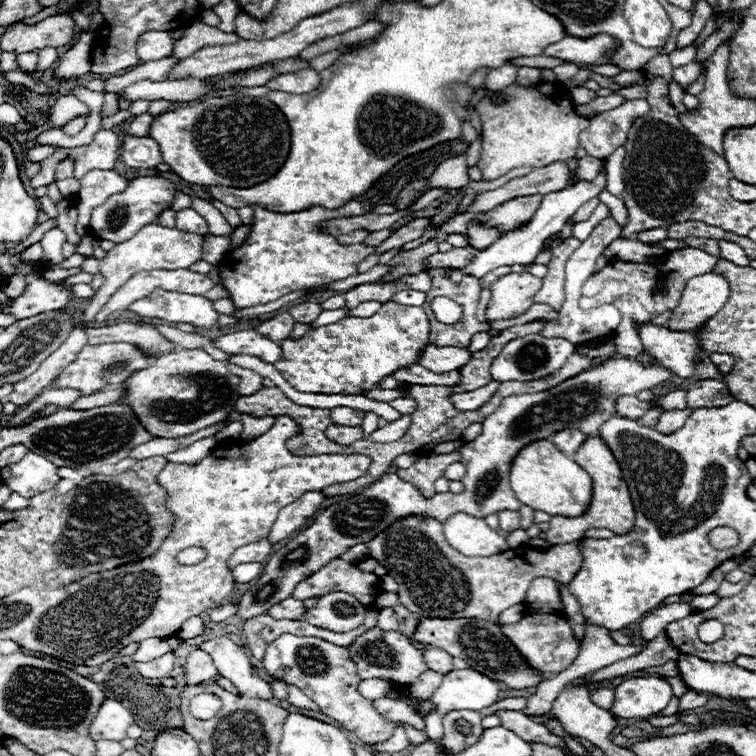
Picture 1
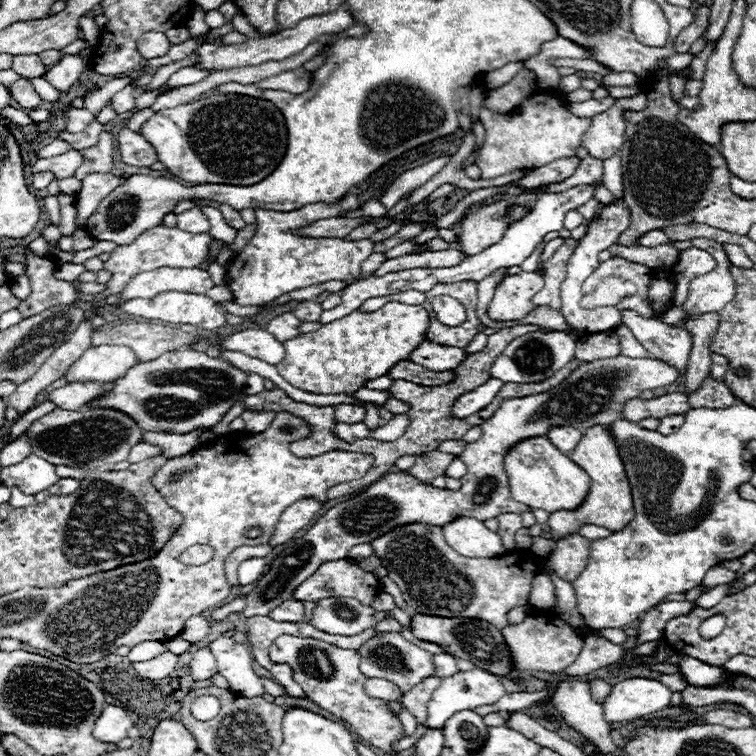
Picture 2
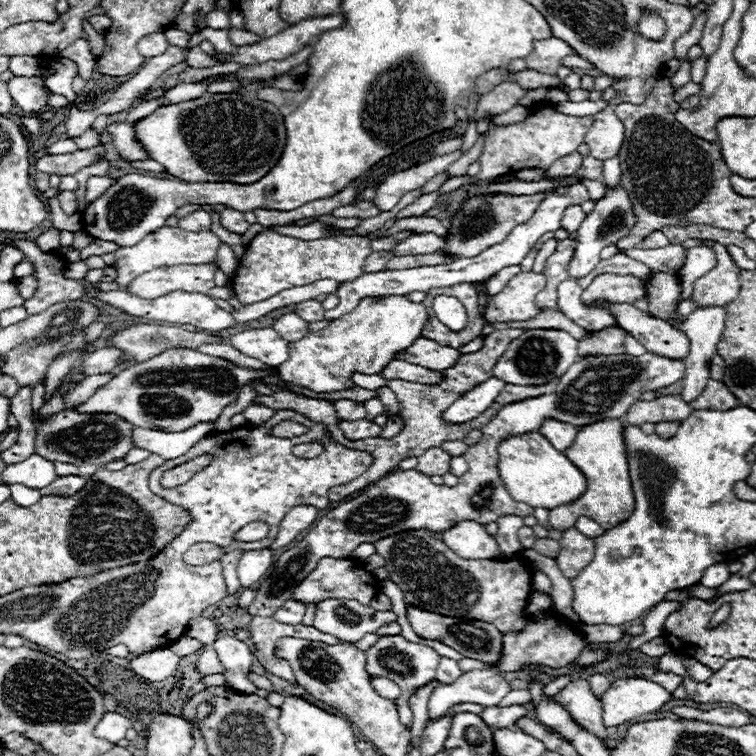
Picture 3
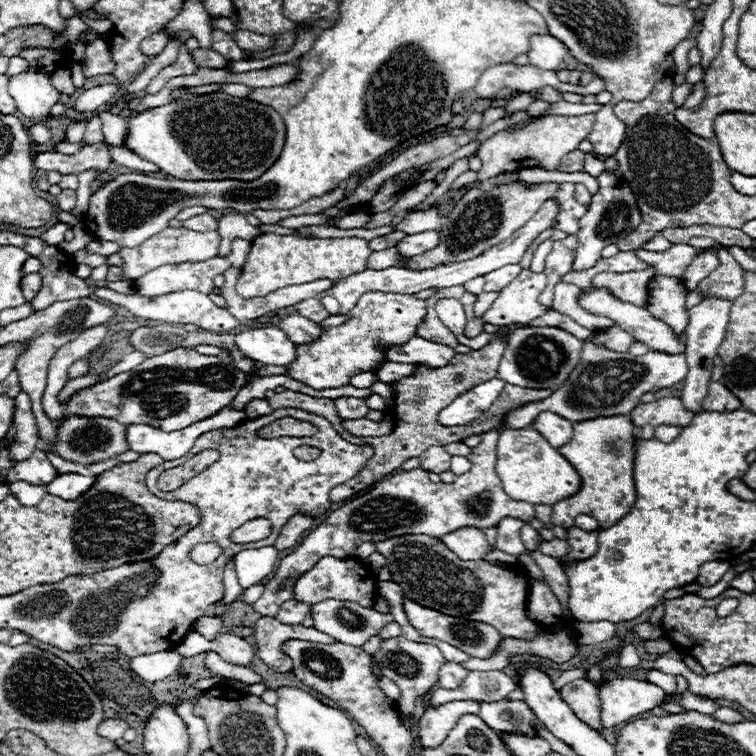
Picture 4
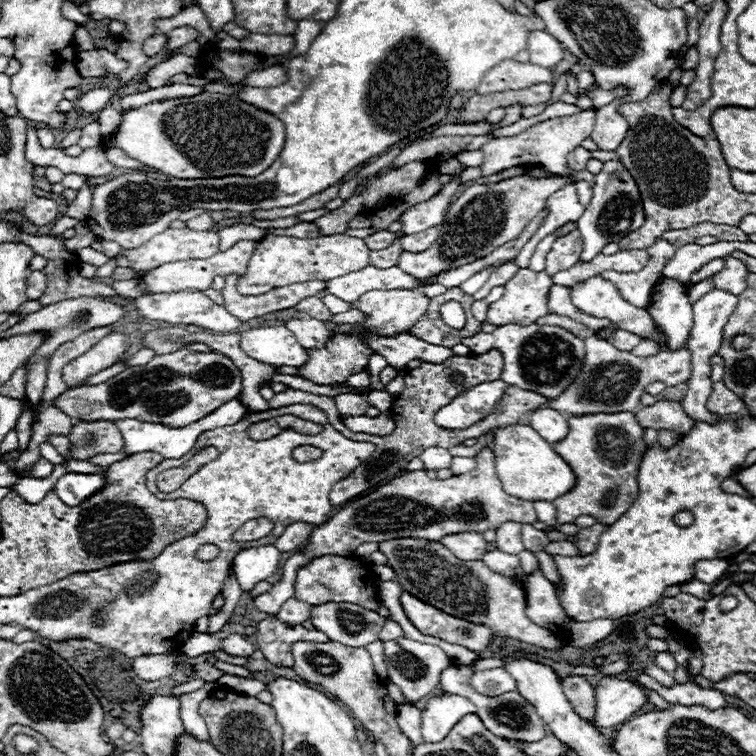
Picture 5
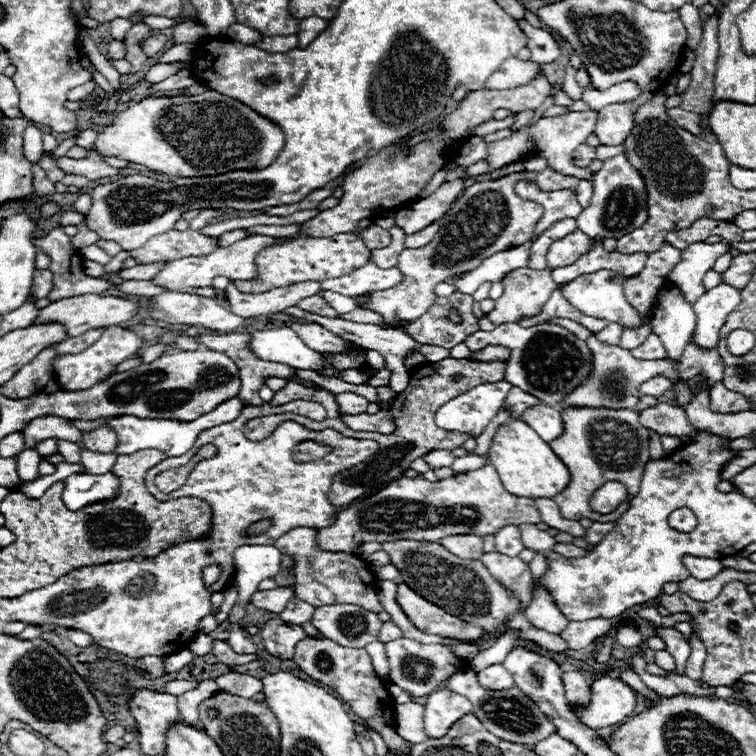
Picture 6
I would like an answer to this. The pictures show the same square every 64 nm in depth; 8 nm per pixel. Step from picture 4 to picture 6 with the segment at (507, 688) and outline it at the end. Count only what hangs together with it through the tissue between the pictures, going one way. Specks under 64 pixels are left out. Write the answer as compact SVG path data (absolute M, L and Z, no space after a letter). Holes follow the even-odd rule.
M494 664L494 666L478 672L476 676L478 676L480 684L484 684L486 688L492 688L492 690L504 690L504 688L514 686L514 680L512 680L510 672L502 664Z

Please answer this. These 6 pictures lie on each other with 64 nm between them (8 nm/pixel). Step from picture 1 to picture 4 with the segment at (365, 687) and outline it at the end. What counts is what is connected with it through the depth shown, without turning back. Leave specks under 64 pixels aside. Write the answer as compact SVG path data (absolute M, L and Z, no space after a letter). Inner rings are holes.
M380 678L380 688L384 690L384 694L388 696L388 698L392 698L392 700L398 700L400 698L400 690L398 690L398 686L392 682L392 680L388 680L388 678Z

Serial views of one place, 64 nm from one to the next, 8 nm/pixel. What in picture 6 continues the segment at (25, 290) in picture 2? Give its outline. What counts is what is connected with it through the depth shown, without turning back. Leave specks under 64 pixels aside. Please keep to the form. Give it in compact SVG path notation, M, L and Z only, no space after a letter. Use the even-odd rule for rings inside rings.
M36 270L32 280L32 296L44 298L52 290L52 272L50 270Z

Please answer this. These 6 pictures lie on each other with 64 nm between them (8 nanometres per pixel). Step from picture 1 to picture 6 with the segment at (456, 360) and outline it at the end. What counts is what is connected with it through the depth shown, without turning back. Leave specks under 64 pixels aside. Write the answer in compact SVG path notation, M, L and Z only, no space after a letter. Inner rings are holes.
M290 306L290 308L284 308L282 314L288 314L288 316L294 316L294 318L302 318L304 322L316 322L320 324L322 328L330 330L332 334L344 338L344 340L350 340L366 350L376 350L382 354L384 358L384 368L390 370L389 386L394 390L396 394L403 392L408 387L408 370L404 366L404 356L408 350L420 350L428 362L440 362L444 358L448 358L448 350L446 348L440 348L440 346L430 346L430 344L418 344L414 342L406 332L402 330L396 330L396 328L380 328L380 326L374 326L374 324L358 324L358 322L350 322L350 320L342 320L342 318L324 318L324 316L318 316L318 314L310 314L298 306Z

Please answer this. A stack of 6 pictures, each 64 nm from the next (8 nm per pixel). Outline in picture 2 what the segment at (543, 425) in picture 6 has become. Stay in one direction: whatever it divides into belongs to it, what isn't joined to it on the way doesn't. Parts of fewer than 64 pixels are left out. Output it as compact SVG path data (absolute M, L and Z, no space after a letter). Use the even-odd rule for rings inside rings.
M552 426L546 432L546 438L550 438L552 444L556 444L556 448L560 448L560 452L564 452L564 454L570 454L574 450L580 436L582 436L582 432L576 428L570 428L570 426Z

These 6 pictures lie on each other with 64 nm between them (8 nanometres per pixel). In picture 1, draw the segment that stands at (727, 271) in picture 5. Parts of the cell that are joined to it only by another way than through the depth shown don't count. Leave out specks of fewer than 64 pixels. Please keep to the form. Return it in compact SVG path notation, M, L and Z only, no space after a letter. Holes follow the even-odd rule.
M688 238L684 242L690 244L690 246L694 246L694 248L702 248L702 250L710 252L716 258L722 258L722 252L720 252L720 246L718 246L716 240L696 240L696 238ZM716 272L696 276L688 280L680 304L674 308L670 330L694 330L698 324L706 322L710 316L720 312L730 298L728 280Z

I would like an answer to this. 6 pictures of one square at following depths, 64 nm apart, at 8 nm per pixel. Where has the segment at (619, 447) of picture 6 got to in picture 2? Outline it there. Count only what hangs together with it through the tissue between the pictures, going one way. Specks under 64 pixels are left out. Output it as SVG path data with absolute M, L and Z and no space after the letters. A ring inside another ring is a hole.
M608 426L588 428L582 434L576 448L572 450L570 458L576 464L580 464L580 468L584 468L584 472L588 472L588 476L590 476L590 492L588 492L588 496L584 498L584 502L578 508L560 510L560 512L550 514L548 526L550 526L550 532L554 534L554 540L560 540L560 538L568 536L570 532L578 532L578 528L582 524L604 526L604 528L608 528L612 532L624 528L634 518L634 504L632 504L632 492L630 492L628 478L626 478L624 462L622 462L622 458L618 454L616 440L614 440L612 432L608 430Z

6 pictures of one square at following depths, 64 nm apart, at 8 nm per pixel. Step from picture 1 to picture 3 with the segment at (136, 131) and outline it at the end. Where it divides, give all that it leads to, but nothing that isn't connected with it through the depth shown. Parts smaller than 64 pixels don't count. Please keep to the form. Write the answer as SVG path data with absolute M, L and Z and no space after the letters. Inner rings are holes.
M162 96L160 98L152 98L152 100L140 100L140 102L136 102L134 108L128 112L128 122L134 124L136 120L152 114L160 106L160 100L162 100Z

